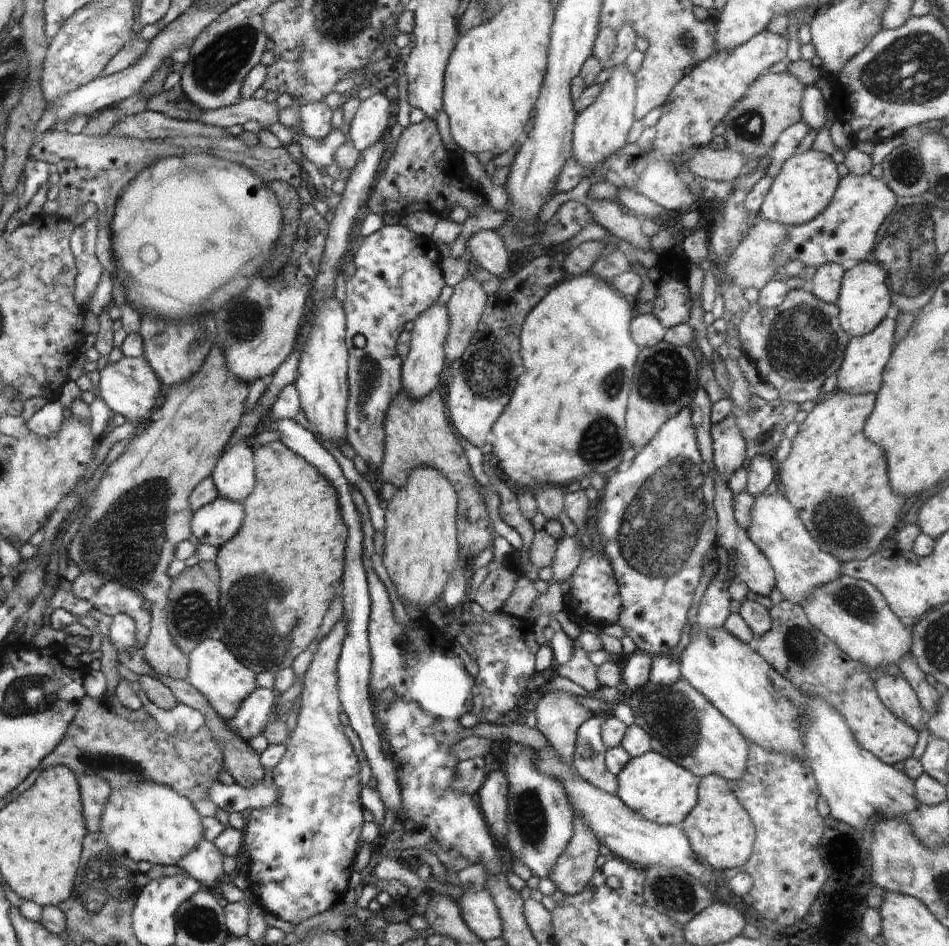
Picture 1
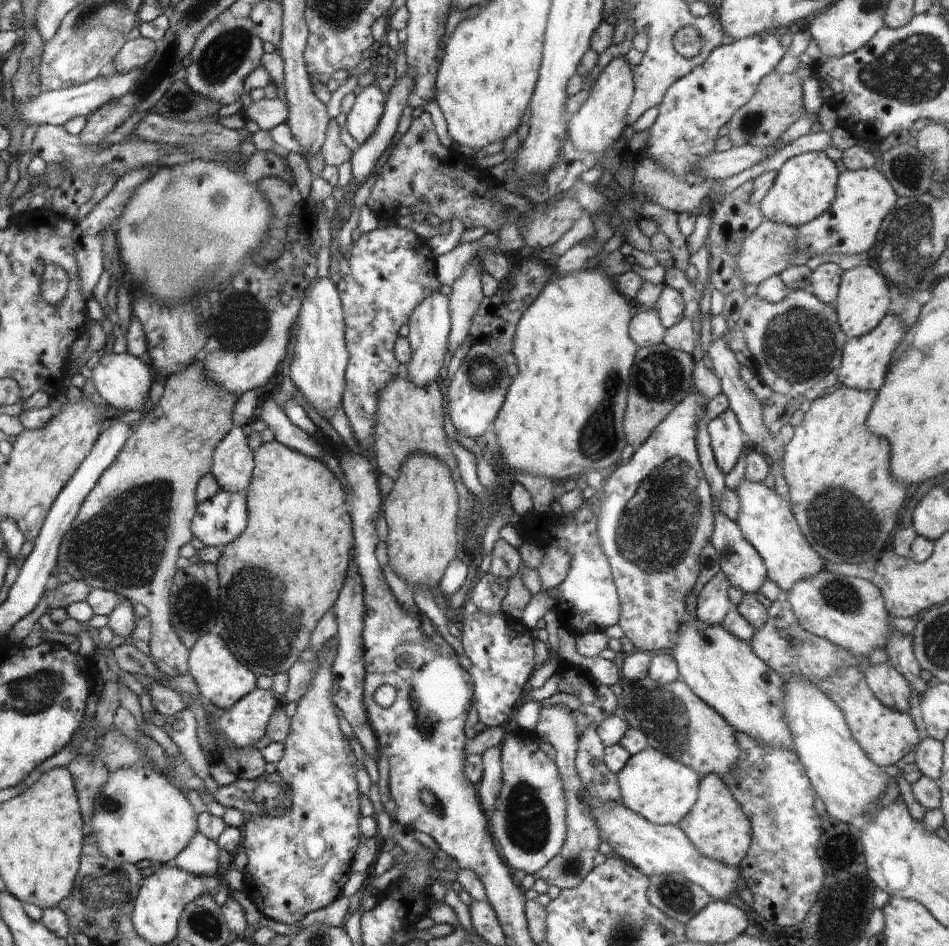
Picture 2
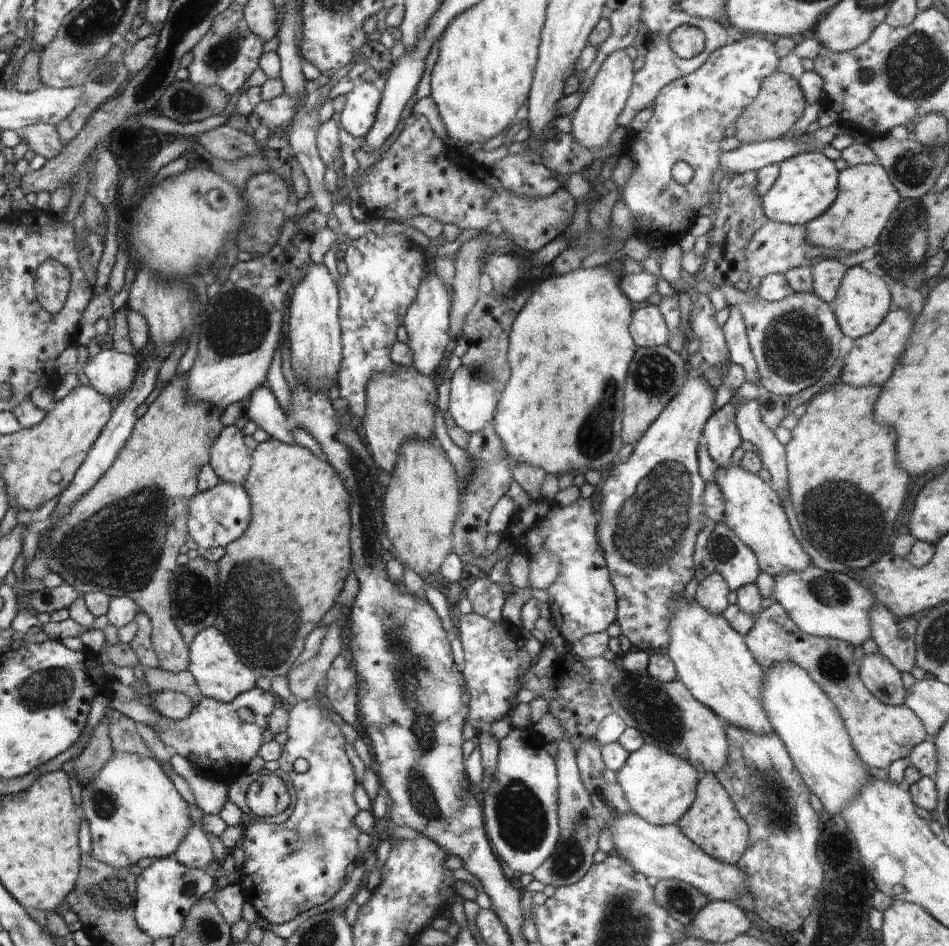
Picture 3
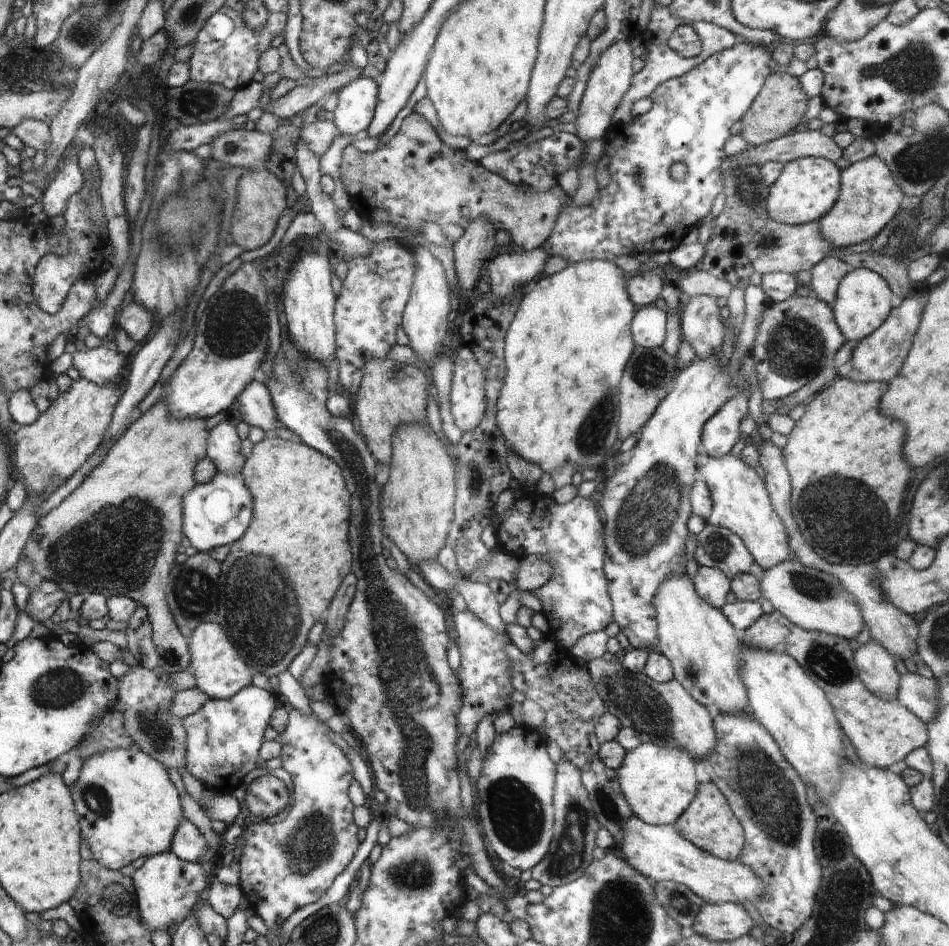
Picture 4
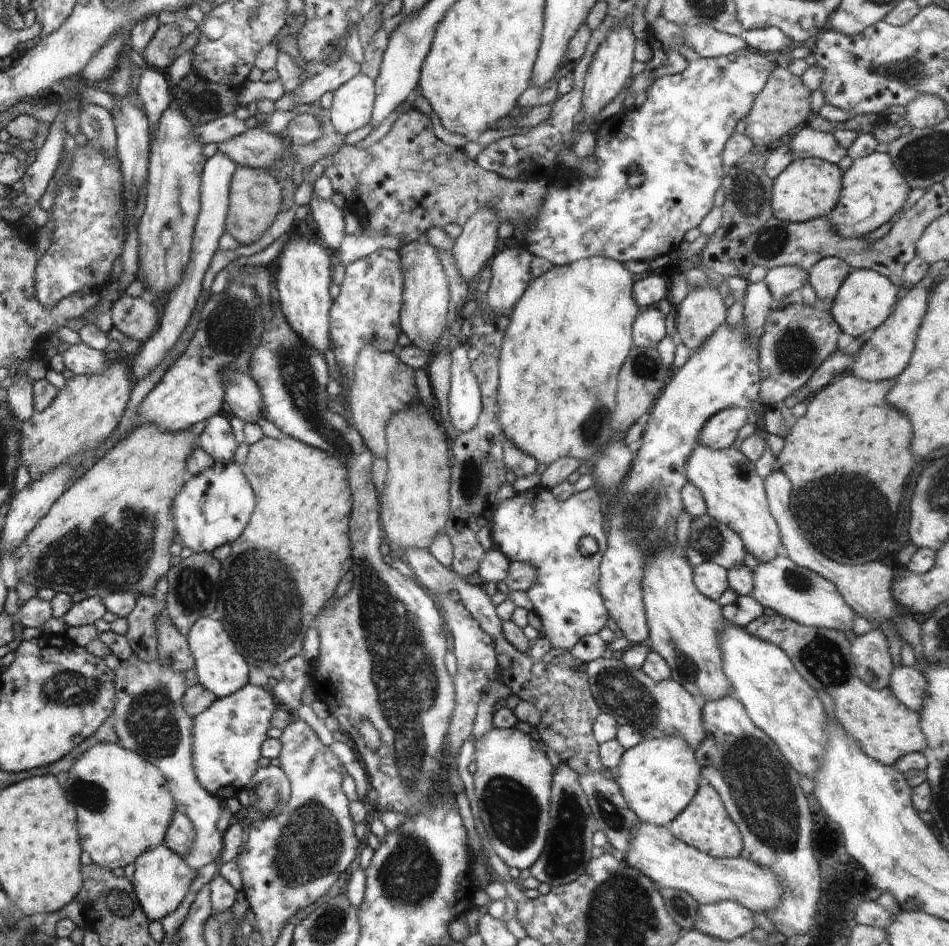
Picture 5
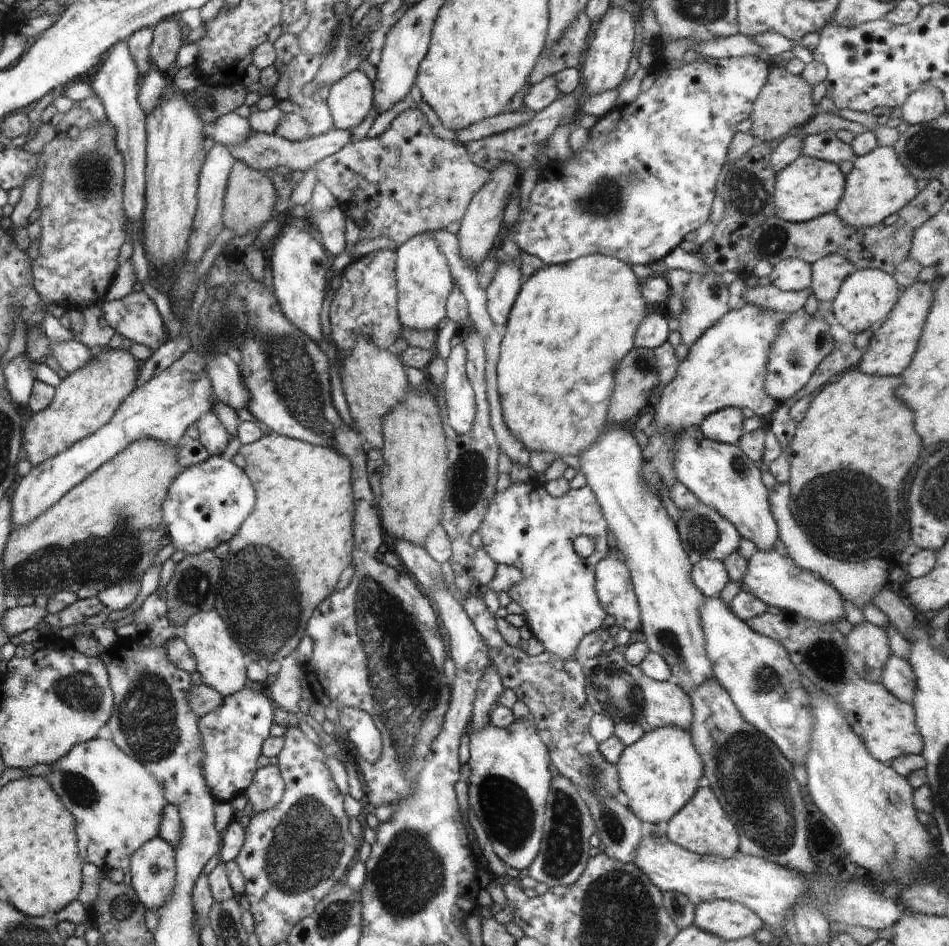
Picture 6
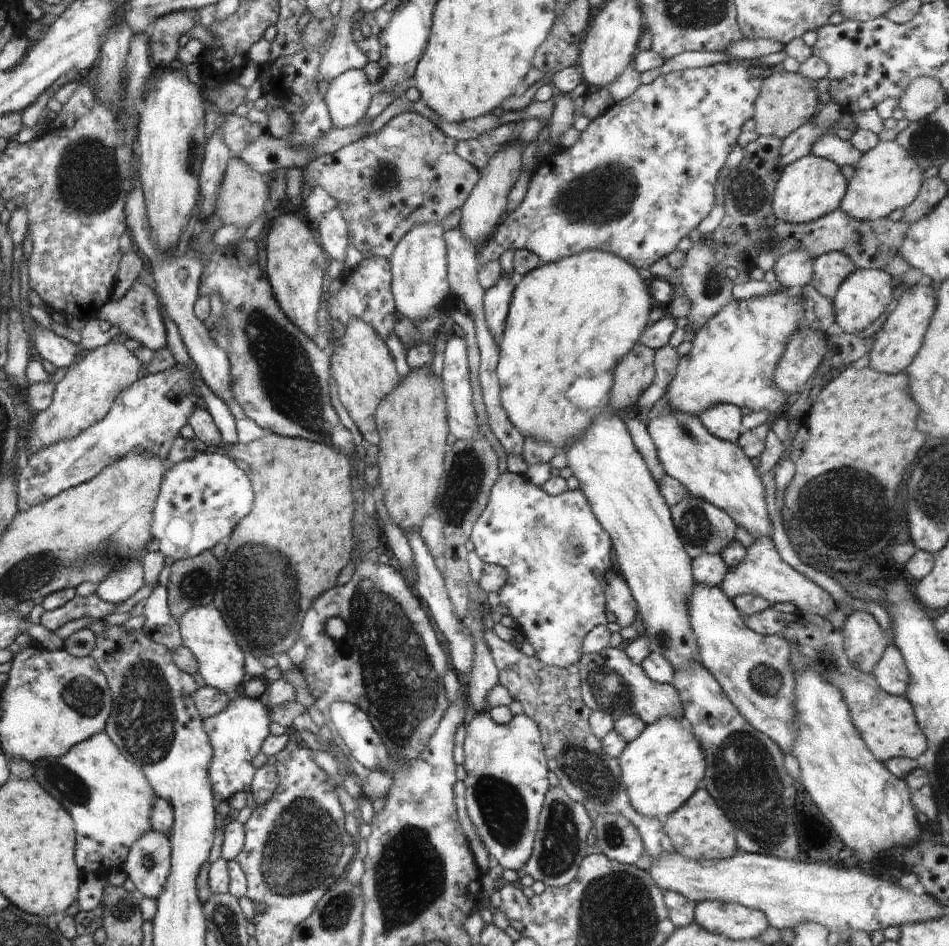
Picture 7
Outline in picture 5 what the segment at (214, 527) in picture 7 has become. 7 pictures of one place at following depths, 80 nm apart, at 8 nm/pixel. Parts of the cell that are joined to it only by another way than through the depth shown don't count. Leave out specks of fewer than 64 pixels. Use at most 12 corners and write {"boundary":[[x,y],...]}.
{"boundary":[[232,462],[182,486],[170,510],[184,548],[234,542],[254,492]]}

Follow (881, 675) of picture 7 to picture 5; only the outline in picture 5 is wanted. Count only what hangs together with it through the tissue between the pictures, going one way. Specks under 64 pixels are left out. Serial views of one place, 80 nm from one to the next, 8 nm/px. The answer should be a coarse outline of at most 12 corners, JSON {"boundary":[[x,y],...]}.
{"boundary":[[893,665],[887,688],[920,713],[926,678],[913,666]]}

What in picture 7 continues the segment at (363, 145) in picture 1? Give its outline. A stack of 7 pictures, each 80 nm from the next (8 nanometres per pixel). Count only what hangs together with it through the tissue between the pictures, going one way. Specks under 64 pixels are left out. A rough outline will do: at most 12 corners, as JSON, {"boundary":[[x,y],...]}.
{"boundary":[[363,69],[336,76],[324,95],[334,127],[358,124],[375,87]]}

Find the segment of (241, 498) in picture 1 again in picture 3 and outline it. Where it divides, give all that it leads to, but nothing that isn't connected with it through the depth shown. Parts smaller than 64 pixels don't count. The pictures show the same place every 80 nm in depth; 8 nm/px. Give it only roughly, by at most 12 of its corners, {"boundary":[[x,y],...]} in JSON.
{"boundary":[[241,424],[223,428],[209,466],[221,482],[242,487],[252,450]]}

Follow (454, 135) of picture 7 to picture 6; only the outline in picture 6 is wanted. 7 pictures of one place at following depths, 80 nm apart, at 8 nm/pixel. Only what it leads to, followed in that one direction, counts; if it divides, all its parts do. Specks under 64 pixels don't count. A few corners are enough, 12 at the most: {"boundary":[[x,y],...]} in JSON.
{"boundary":[[527,108],[480,120],[454,130],[464,144],[526,124],[535,112]]}

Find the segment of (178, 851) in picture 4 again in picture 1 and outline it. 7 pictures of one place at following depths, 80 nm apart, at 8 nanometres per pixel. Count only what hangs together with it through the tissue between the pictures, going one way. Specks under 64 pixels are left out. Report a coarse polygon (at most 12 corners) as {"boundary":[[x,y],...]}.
{"boundary":[[200,842],[178,866],[207,890],[223,883],[223,855]]}

